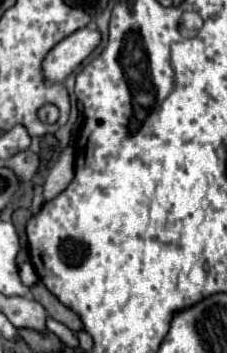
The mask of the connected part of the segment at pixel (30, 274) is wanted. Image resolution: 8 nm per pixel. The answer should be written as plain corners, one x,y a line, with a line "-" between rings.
22,263
20,265
20,279
24,285
30,285
30,283
36,283
36,271
32,267
32,263

